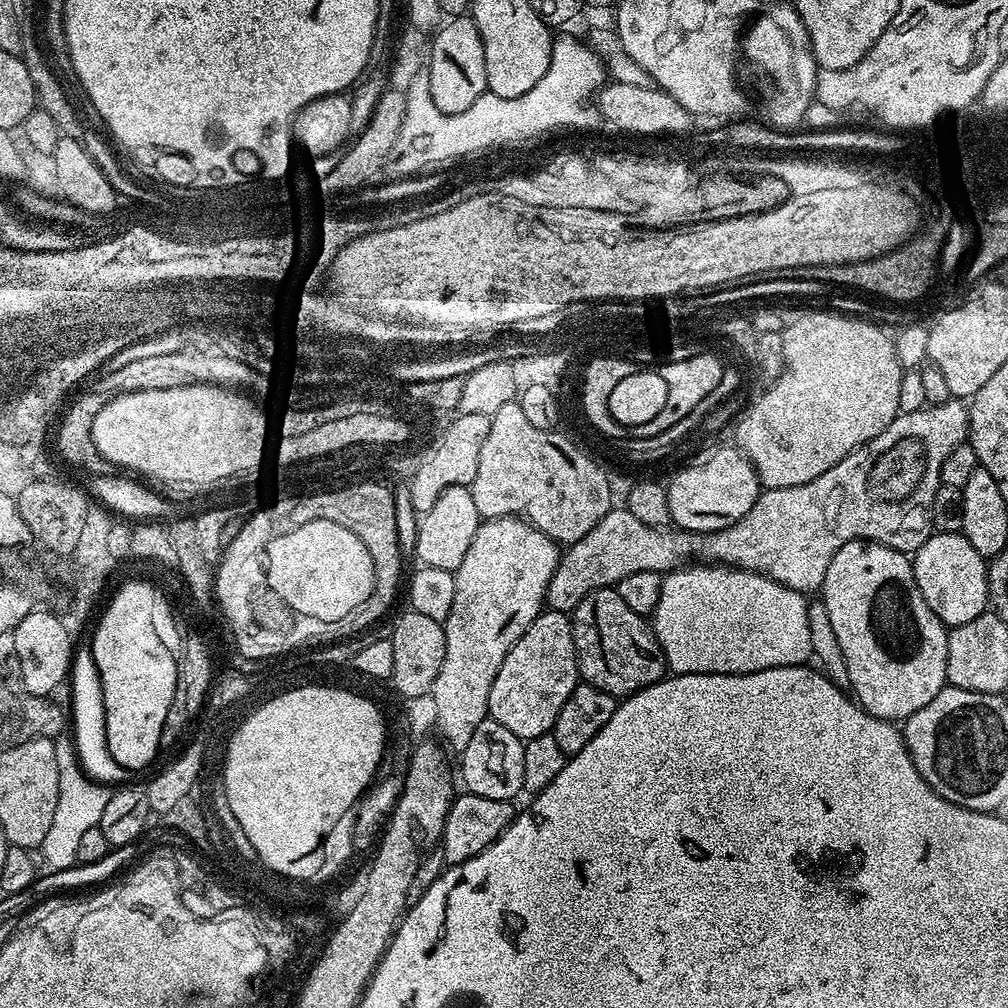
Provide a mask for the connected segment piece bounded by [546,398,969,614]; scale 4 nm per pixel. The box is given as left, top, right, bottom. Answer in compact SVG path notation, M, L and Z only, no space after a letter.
M951 398L943 404L925 406L917 412L900 412L890 426L882 430L882 434L842 458L838 466L830 466L826 474L818 474L814 482L761 491L754 506L750 506L741 520L735 520L717 532L685 532L668 526L653 526L638 522L627 507L613 507L592 527L590 534L563 549L560 563L548 583L547 607L553 612L571 614L586 594L595 588L614 586L626 578L626 574L638 574L642 570L667 574L693 562L759 572L782 586L812 594L815 588L816 591L823 589L830 558L834 558L836 551L851 540L873 540L876 544L885 544L887 548L914 554L933 535L932 503L934 494L941 486L942 462L954 448L968 439L968 409L969 405L963 399Z

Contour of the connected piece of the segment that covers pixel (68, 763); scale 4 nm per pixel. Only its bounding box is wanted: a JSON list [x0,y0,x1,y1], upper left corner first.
[38,735,110,870]

